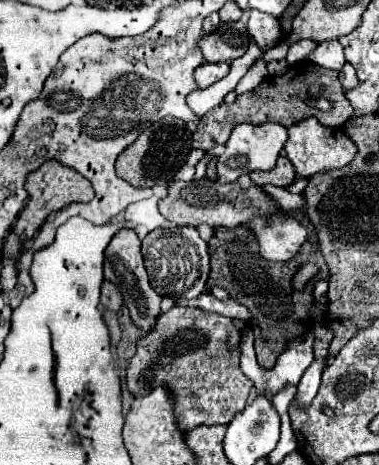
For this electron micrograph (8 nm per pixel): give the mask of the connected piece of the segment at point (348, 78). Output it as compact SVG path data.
M346 64L340 72L340 82L342 82L342 88L348 90L348 88L354 88L356 86L356 74L354 74L354 68L350 64Z

